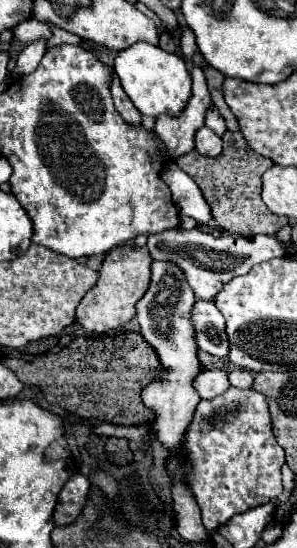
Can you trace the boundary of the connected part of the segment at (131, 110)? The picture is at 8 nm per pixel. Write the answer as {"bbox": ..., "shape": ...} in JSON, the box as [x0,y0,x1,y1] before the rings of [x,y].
{"bbox":[111,77,141,127],"shape":[[[117,77],[113,79],[111,95],[113,95],[113,101],[115,101],[115,109],[117,109],[119,115],[125,119],[125,123],[129,123],[129,125],[133,125],[133,127],[141,125],[141,113],[133,107],[133,103],[129,101],[129,97],[125,97],[125,91],[123,91],[123,87],[119,85],[119,79],[117,79]]]}

